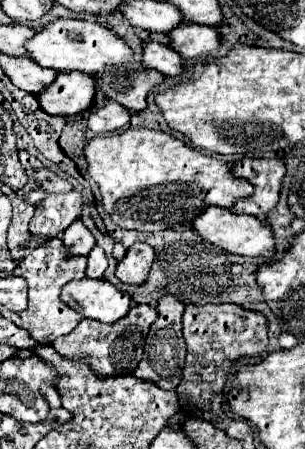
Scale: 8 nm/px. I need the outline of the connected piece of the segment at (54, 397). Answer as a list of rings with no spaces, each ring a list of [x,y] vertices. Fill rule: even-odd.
[[[44,383],[44,385],[42,385],[42,395],[44,395],[44,399],[50,403],[50,407],[52,407],[52,409],[58,409],[58,407],[60,407],[60,397],[58,397],[58,391],[56,391],[52,385]]]

